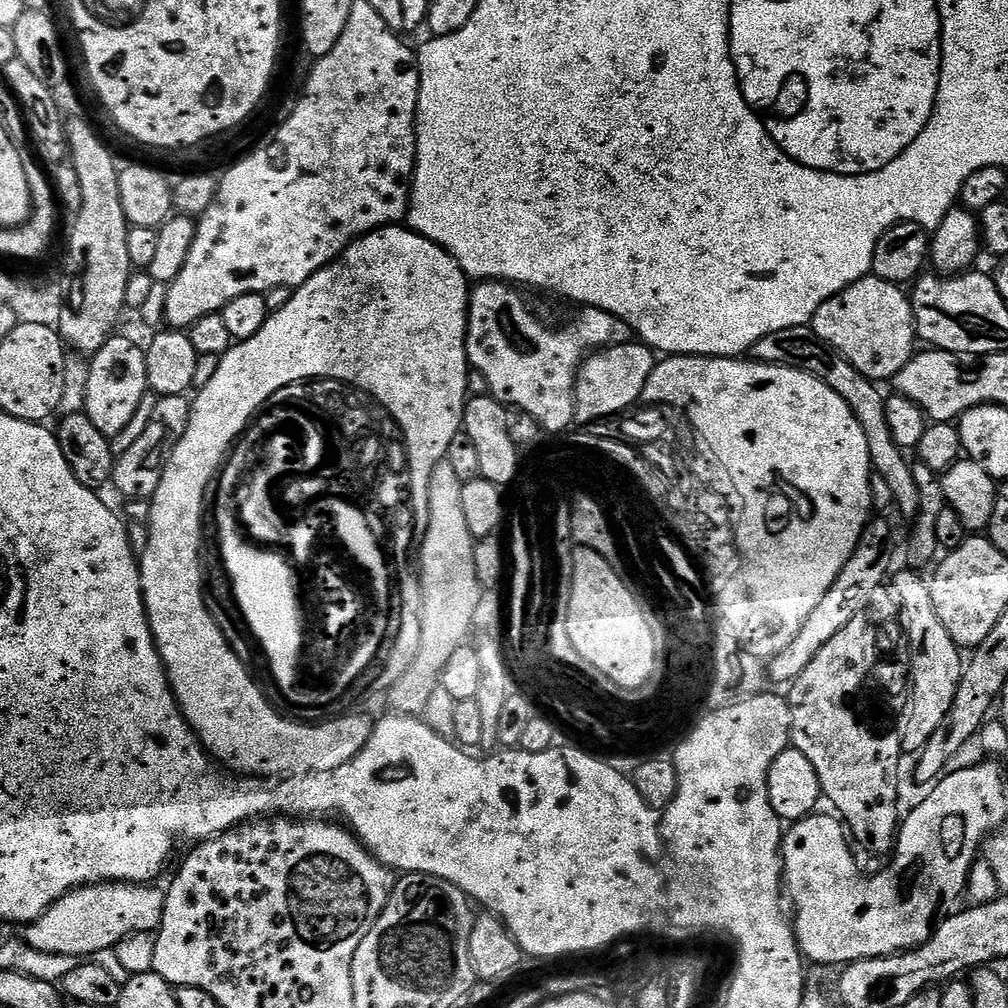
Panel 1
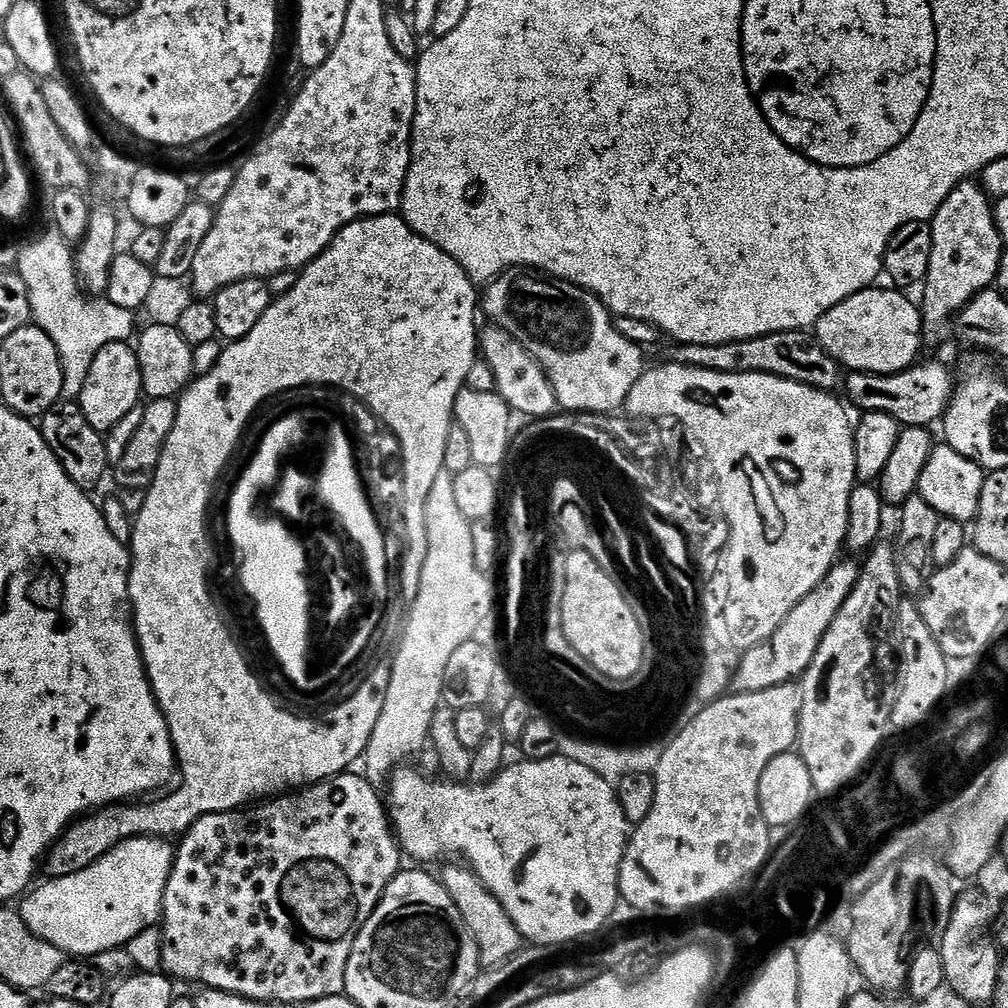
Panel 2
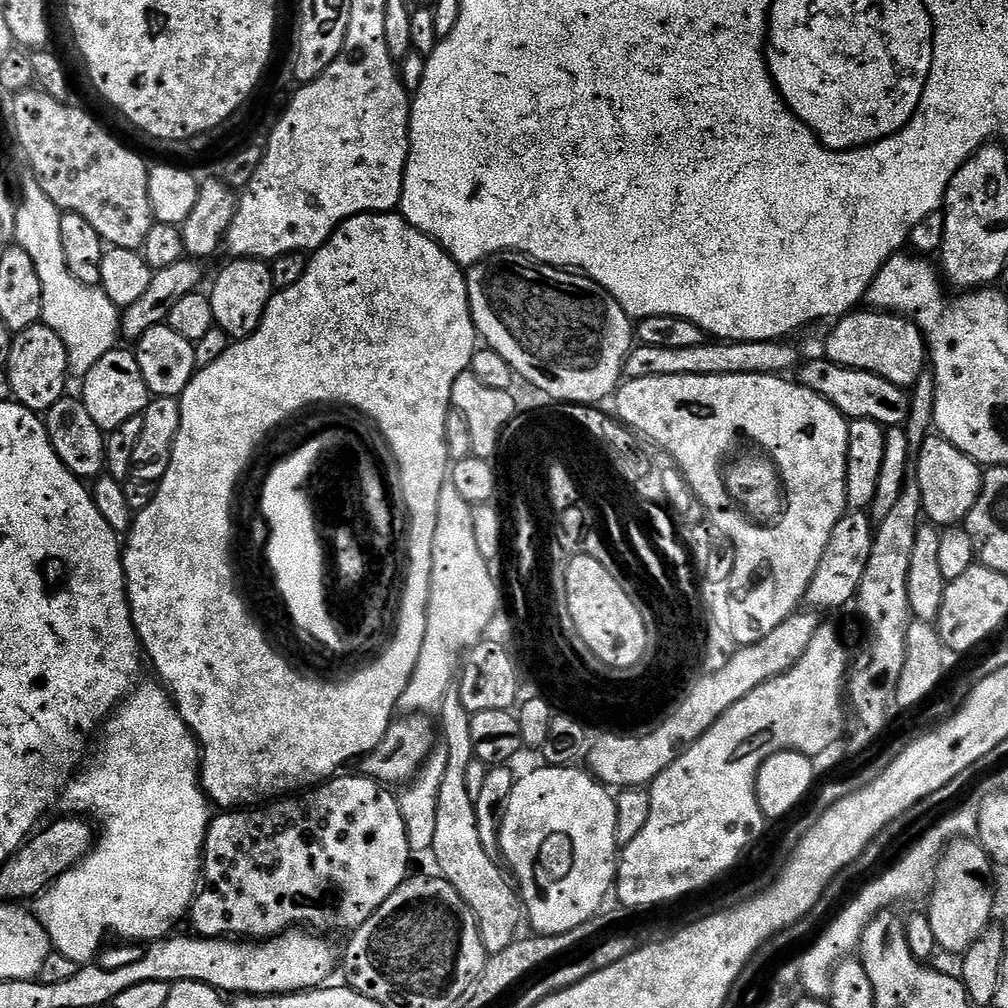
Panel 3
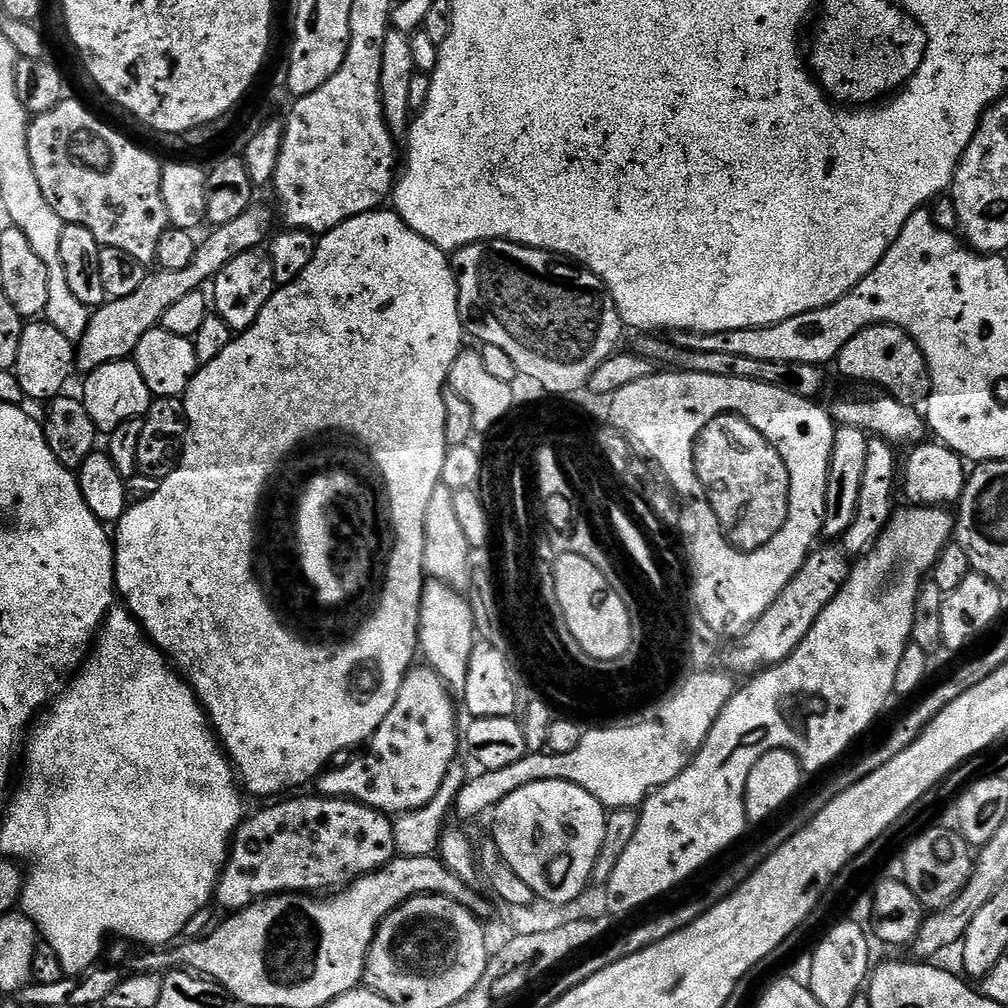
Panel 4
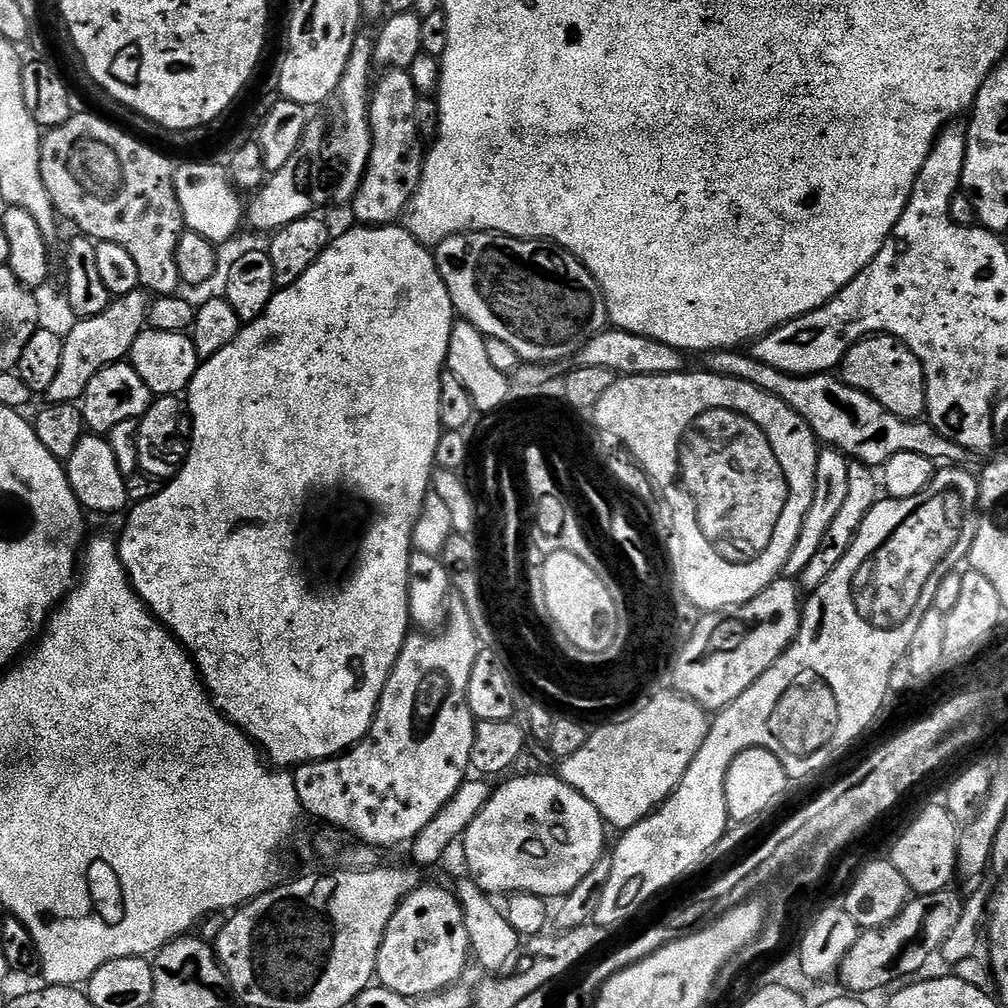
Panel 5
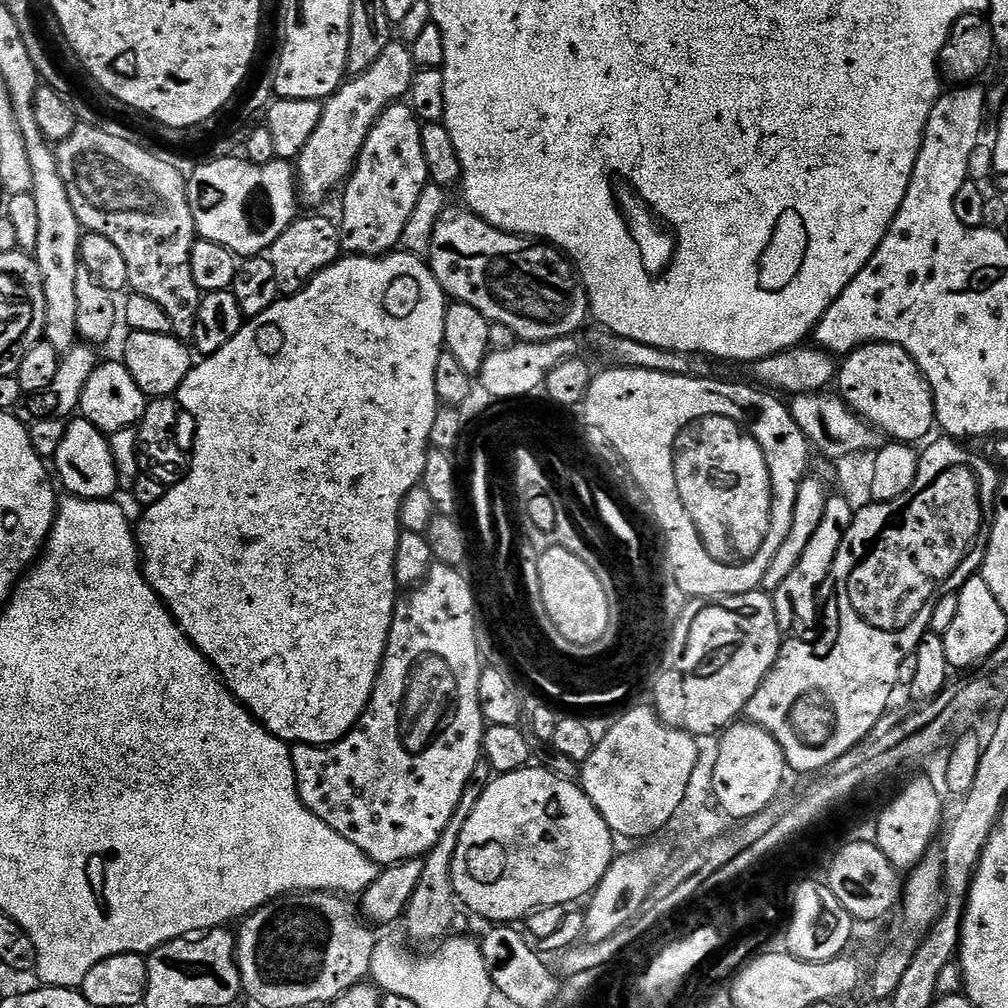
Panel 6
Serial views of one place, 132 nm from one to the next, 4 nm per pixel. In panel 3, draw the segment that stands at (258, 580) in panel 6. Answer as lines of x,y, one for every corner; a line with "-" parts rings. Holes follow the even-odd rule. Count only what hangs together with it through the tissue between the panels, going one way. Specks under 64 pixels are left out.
395,211
369,212
355,216
336,227
332,237
321,248
308,256
306,274
294,282
294,286
279,289
271,298
264,311
264,317
255,332
244,340
229,343
228,348
218,358
218,362
210,362
210,366
199,369
186,386
186,390
178,397
180,404
180,429
176,432
176,441
172,444
172,457
163,469
156,485
154,502
146,506
146,510
135,513
131,528
126,533
126,543
122,548
124,557
124,578
128,581
128,605
132,611
132,621
140,641
143,655
152,659
156,667
159,683
163,685
172,698
186,726
195,736
200,747
200,784
209,801
220,810
244,810
249,806
260,806
289,794
319,786
329,778
335,777
347,760
359,761
373,752
382,742
386,730
392,725
397,715
397,704
410,682
414,666
418,662
418,654
422,654
422,642
426,642
426,618
430,602
430,574
434,566
434,526
438,524
438,498
442,494
446,481
450,476
450,461
447,448
447,416
452,408
452,387
463,372
472,367
472,359
478,347
478,333
472,321
472,311
468,301
468,278
465,269
448,257
447,252
434,243
426,234
421,232
-
312,400
348,400
348,404
360,404
364,412
372,412
376,420
380,420
380,428
388,432
388,440
392,440
392,448
396,448
396,456
400,456
400,468
404,468
404,488
408,488
407,509
412,520
410,525
410,578
408,580
408,600
404,600
400,615
400,636
394,637
392,648
388,648
384,660
376,664
376,668
368,668
368,672
360,672
360,676
346,678
335,682
316,680
308,684
308,680
300,680
300,676
292,676
272,652
268,652
268,644
248,624
248,616
244,608
240,608
240,600
232,596
232,583
228,580
228,556
224,556
224,548
228,548
228,500
232,492
232,480
240,473
240,464
248,460
248,452
252,452
252,444
260,440
263,432
268,432
276,420
284,420
288,412
296,412
300,404
309,404

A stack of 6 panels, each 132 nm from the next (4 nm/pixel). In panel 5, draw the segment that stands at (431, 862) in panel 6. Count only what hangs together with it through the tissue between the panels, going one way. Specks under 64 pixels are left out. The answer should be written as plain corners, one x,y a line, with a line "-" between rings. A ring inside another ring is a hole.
425,883
423,886
415,888
413,892
407,896
405,900
398,906
398,910
390,918
390,922
386,926
386,934
380,940
380,949
378,950
378,958
376,959
376,974
375,979
381,985
390,990
394,990
394,994
402,994
409,998
423,998
425,996
435,996
437,992
443,992
444,989
453,987
457,983
456,980
464,972
464,967
467,966
468,960
470,964
470,953
473,951
472,933
466,930
466,922
464,921
464,911
457,900
455,891
444,888
439,888
436,884

